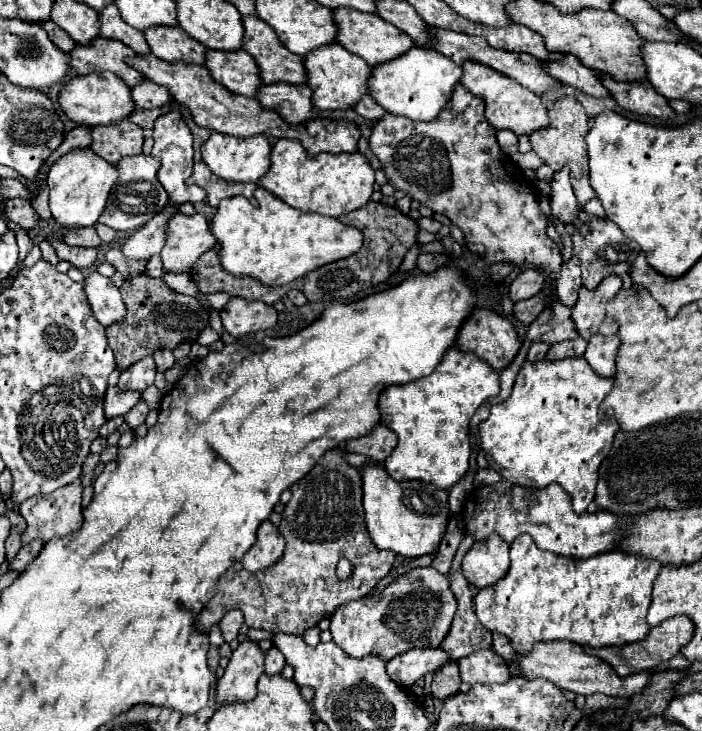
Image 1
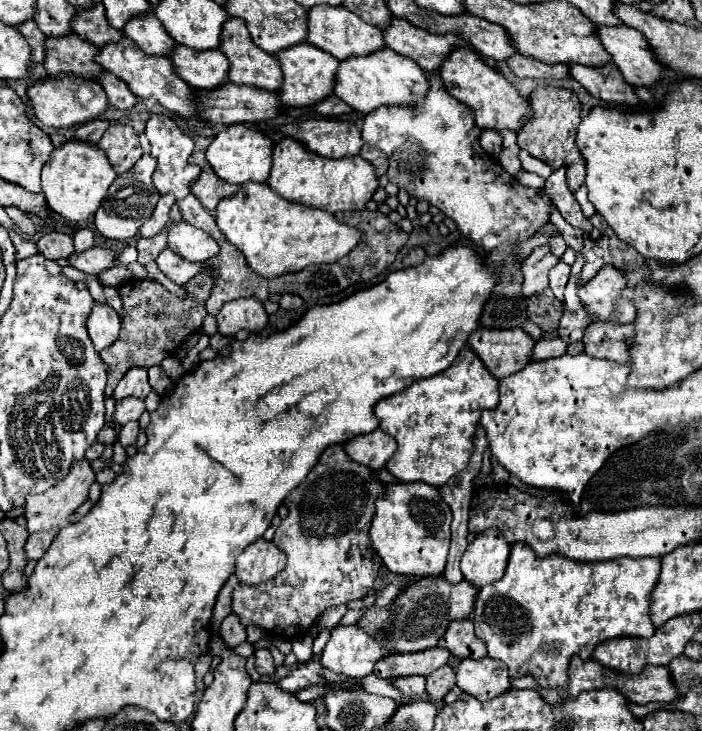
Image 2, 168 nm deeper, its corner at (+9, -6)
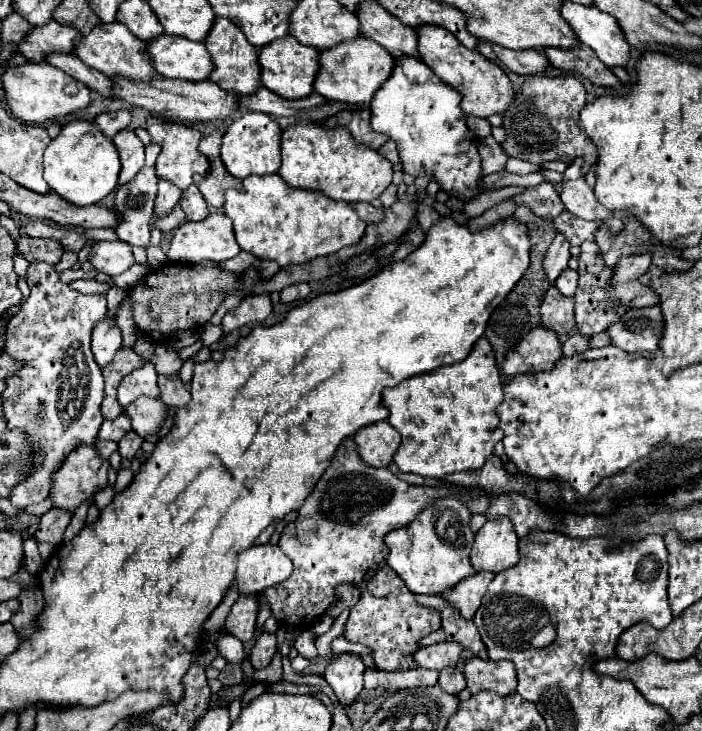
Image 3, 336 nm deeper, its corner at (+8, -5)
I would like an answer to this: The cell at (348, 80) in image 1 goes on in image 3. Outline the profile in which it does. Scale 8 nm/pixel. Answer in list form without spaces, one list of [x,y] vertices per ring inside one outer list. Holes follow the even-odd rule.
[[[288,35],[260,49],[260,65],[262,65],[262,83],[266,89],[284,99],[302,99],[314,91],[314,81],[320,71],[320,53],[318,49],[300,45],[292,35]]]

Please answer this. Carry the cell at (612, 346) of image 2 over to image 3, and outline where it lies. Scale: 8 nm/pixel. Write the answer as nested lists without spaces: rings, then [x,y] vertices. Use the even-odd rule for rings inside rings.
[[[646,307],[646,309],[628,309],[620,321],[612,323],[606,333],[612,339],[612,345],[626,351],[626,353],[640,353],[640,351],[656,351],[658,339],[662,329],[660,307]]]

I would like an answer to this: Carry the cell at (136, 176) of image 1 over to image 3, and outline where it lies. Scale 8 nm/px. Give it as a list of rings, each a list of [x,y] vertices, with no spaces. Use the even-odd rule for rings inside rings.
[[[150,143],[146,145],[146,163],[144,167],[136,173],[136,177],[124,185],[118,185],[114,191],[114,211],[118,215],[118,227],[116,227],[116,235],[132,245],[140,245],[140,247],[148,247],[150,241],[150,219],[152,219],[152,211],[154,211],[154,199],[158,195],[158,177],[154,173],[154,163],[156,157],[160,153],[160,147]]]

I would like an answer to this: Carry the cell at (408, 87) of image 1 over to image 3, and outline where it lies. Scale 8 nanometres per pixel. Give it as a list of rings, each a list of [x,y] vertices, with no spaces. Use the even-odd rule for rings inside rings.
[[[358,37],[336,45],[332,49],[320,51],[320,71],[314,81],[314,91],[324,95],[328,101],[340,101],[350,105],[368,105],[380,85],[388,81],[394,71],[394,57],[368,37]]]

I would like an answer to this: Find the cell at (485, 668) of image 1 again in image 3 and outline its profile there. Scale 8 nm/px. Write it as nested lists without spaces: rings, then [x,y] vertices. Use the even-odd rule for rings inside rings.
[[[472,657],[466,661],[464,677],[470,693],[494,691],[498,695],[510,695],[516,691],[516,669],[510,661]]]

